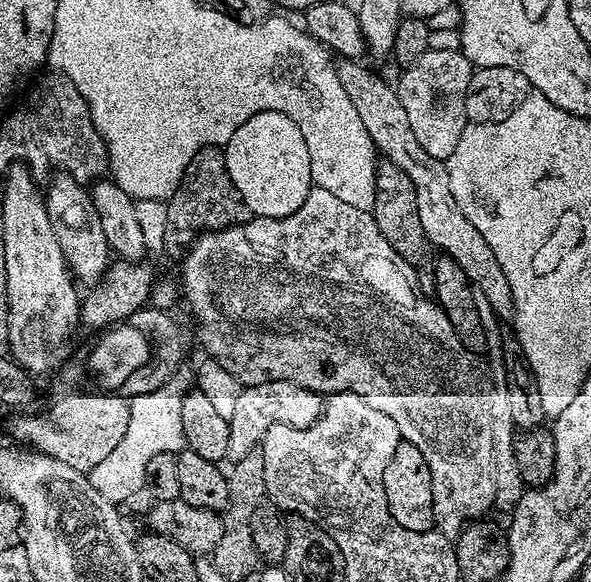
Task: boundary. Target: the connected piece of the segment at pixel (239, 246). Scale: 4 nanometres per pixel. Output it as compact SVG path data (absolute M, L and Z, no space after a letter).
M314 187L306 195L302 207L298 207L298 211L294 211L294 215L286 215L285 217L253 216L248 220L238 225L227 225L225 229L214 229L207 233L201 233L182 258L182 264L184 264L184 289L182 285L182 297L183 300L184 297L188 300L188 305L192 308L193 315L196 316L196 329L200 332L200 341L204 344L206 351L204 353L207 354L209 358L221 364L226 371L230 371L230 375L240 381L241 386L270 383L271 381L289 381L298 387L306 387L310 391L321 395L327 395L329 393L353 393L354 395L362 395L362 399L366 399L366 403L370 403L370 407L374 407L377 411L383 411L386 415L390 415L390 419L394 419L394 423L398 423L398 431L400 432L401 438L410 443L414 443L414 447L418 447L418 451L422 451L422 455L426 455L426 463L430 467L432 494L434 495L435 528L443 533L445 537L455 539L455 537L464 530L465 525L468 525L471 521L481 520L481 518L487 514L484 512L486 512L488 508L491 510L496 503L496 496L494 495L494 467L492 466L492 432L490 431L493 386L490 384L490 377L486 372L485 366L481 364L481 362L479 365L479 363L476 362L479 361L477 354L471 353L462 343L462 339L458 339L458 335L454 331L454 327L450 327L450 319L446 319L442 307L437 305L431 296L422 295L421 290L418 288L416 272L412 270L410 263L406 263L406 259L402 259L402 255L398 255L398 251L394 251L394 247L390 247L390 243L386 243L386 235L382 235L382 231L378 231L378 223L372 218L369 210L350 207L350 203L342 203L342 199L338 199L338 195L330 195L330 191Z

